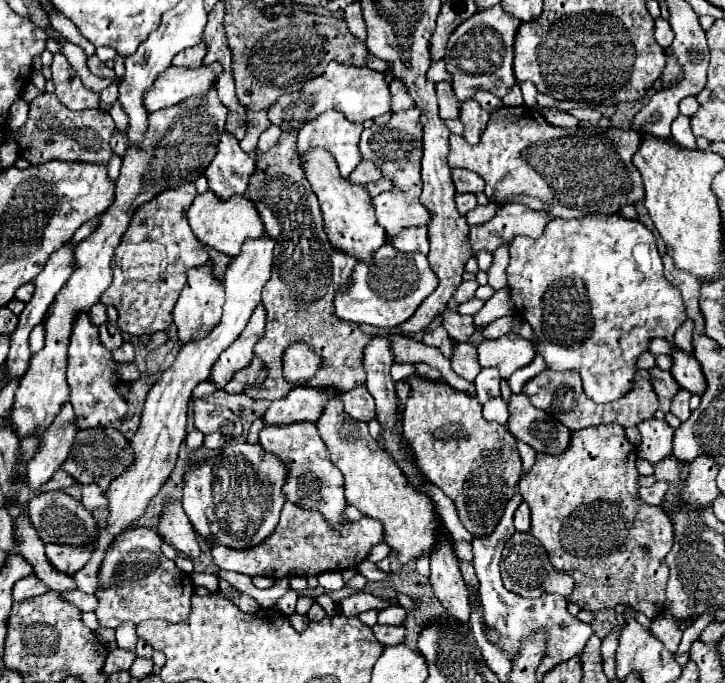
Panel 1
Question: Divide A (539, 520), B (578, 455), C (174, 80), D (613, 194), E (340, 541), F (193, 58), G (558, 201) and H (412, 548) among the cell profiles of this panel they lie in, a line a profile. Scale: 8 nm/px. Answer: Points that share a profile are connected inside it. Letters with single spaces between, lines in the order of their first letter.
A B
C
D G
E
F
H

